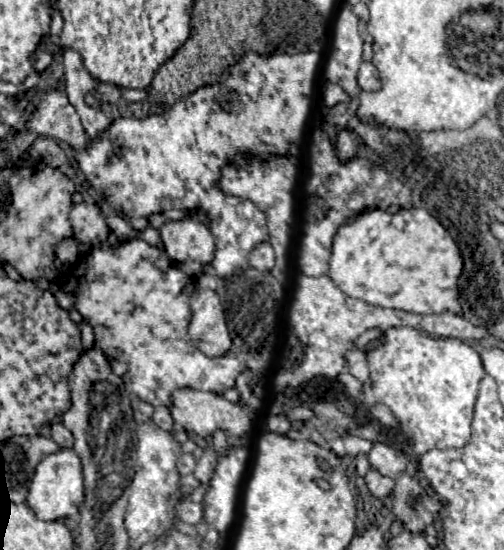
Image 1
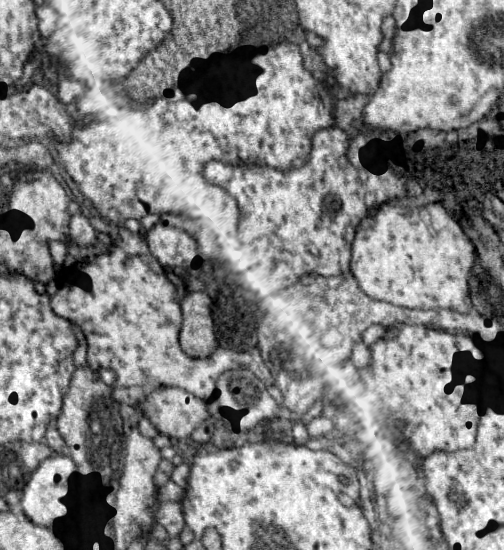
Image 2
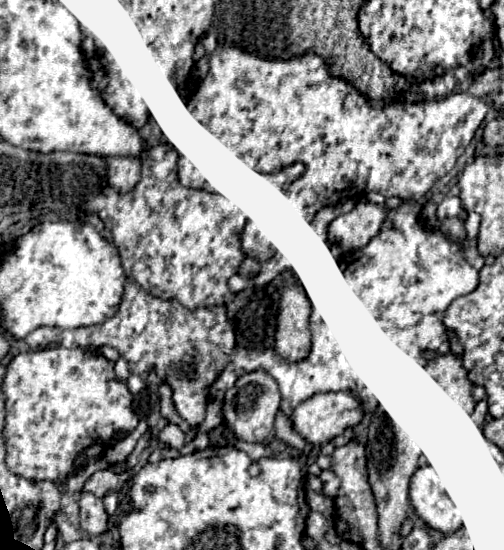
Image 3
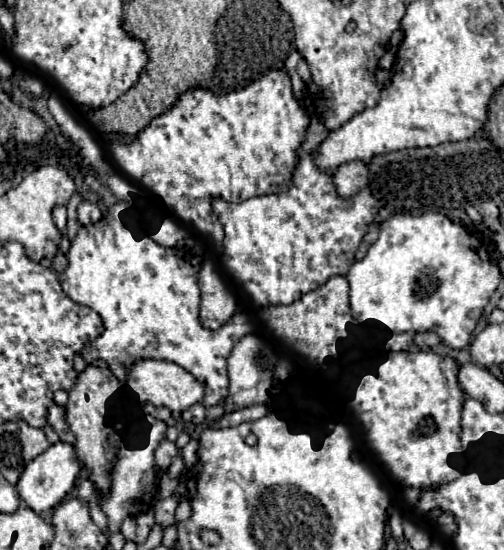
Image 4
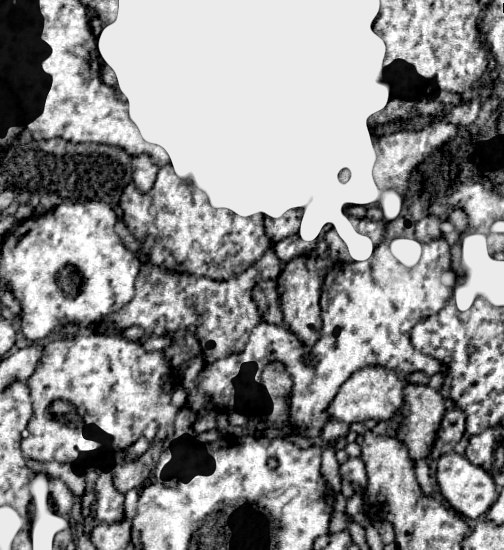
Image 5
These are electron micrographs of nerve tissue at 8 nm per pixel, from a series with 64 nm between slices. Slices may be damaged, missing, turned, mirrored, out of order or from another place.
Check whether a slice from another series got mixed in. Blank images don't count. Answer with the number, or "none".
none

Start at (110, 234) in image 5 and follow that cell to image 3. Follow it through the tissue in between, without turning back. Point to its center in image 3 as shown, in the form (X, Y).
(63, 274)

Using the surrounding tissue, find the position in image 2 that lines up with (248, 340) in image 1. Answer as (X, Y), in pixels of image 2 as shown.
(232, 343)

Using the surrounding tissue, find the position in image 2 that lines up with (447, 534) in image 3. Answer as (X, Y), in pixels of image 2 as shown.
(39, 526)

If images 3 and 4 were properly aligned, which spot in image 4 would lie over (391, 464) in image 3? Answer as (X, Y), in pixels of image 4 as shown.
(102, 438)

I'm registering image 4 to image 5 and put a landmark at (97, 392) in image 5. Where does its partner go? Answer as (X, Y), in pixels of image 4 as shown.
(384, 412)

